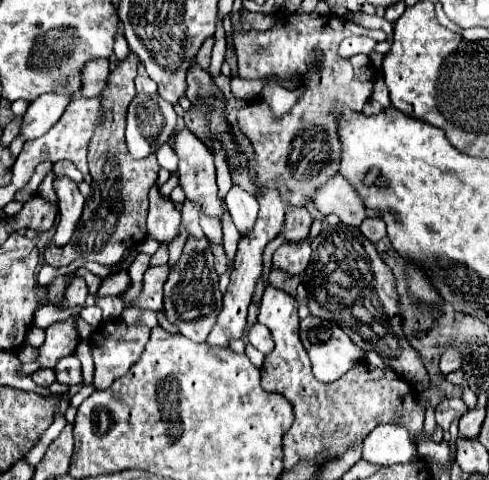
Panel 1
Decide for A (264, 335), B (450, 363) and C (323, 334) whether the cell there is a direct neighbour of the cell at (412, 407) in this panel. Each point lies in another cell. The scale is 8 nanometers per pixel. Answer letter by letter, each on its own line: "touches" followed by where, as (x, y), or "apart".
A: touches (270, 333)
B: apart
C: touches (311, 363)

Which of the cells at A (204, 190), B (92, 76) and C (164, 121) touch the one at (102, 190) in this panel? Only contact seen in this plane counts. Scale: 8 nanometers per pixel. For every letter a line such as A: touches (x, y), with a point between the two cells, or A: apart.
A: apart
B: touches (106, 83)
C: touches (125, 133)

